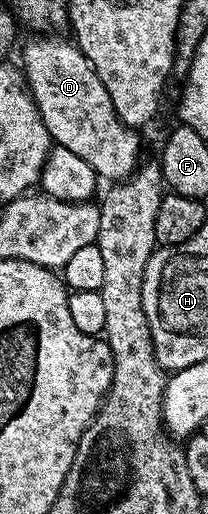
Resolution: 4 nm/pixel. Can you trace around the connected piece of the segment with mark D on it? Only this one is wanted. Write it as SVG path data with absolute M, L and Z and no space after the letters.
M39 34L23 48L22 75L35 101L47 133L58 147L73 150L93 166L96 177L108 176L111 182L124 181L141 163L139 135L123 124L113 110L109 90L97 78L97 70L70 39L54 40L54 35Z

